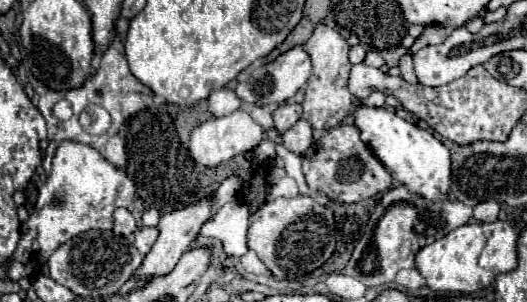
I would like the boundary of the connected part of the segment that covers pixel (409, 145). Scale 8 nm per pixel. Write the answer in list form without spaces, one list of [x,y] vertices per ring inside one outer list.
[[[361,105],[355,111],[355,127],[361,131],[361,139],[373,149],[377,159],[387,167],[391,177],[407,187],[409,193],[417,193],[429,201],[443,201],[449,197],[451,169],[449,149],[433,137],[433,133],[397,117],[385,107]]]

